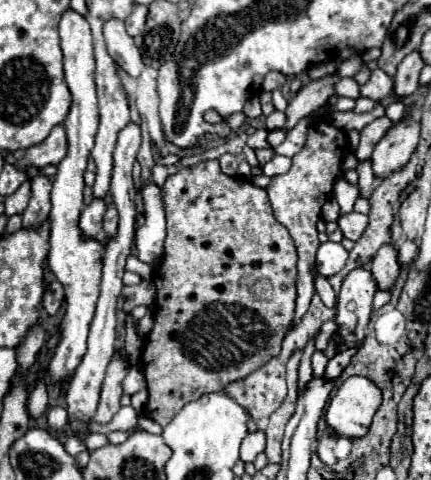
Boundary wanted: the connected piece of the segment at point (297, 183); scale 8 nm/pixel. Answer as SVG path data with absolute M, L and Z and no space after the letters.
M317 120L309 126L309 136L299 154L293 156L293 166L287 174L273 176L267 194L271 200L271 208L275 218L289 230L299 262L297 262L297 306L295 306L295 324L305 316L311 296L315 294L313 288L313 264L315 264L315 252L319 248L317 238L317 220L321 216L321 206L327 202L329 196L333 196L333 182L341 176L341 160L345 156L345 134L331 126L329 122Z

